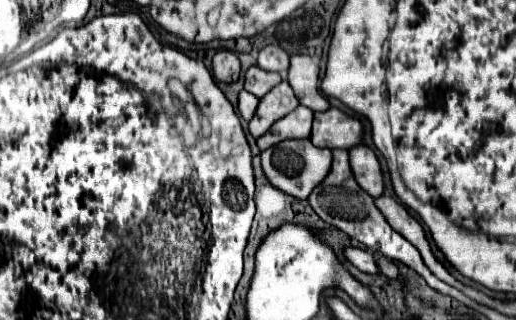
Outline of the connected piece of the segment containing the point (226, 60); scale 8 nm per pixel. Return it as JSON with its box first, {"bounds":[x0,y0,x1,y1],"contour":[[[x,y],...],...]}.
{"bounds":[211,51,241,83],"contour":[[[217,51],[215,57],[213,57],[213,63],[211,63],[211,71],[213,71],[213,77],[217,81],[225,81],[225,83],[231,83],[231,81],[237,81],[239,73],[241,73],[241,65],[239,65],[239,59],[233,51]]]}

